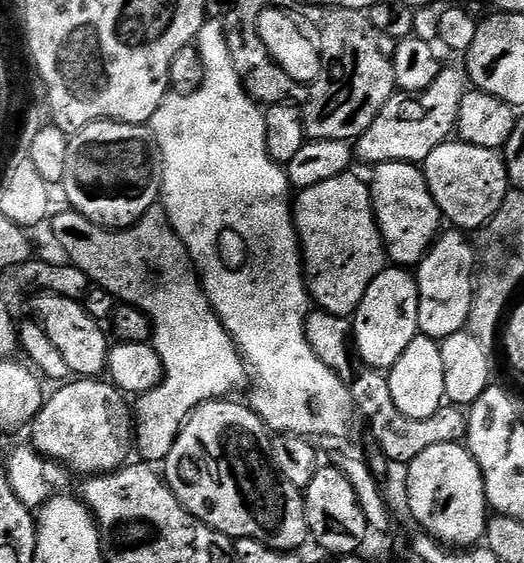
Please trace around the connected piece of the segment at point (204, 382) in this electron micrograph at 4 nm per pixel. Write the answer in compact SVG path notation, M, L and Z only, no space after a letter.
M66 207L63 208L63 213L55 212L52 220L49 222L50 229L54 232L54 237L58 240L58 245L67 253L69 264L76 265L78 268L84 271L84 275L89 277L91 282L99 289L106 289L110 292L123 305L135 305L141 313L146 314L150 319L152 326L152 344L154 350L160 355L162 360L162 383L157 385L152 391L141 394L137 398L138 406L135 404L132 409L134 436L136 438L136 453L138 453L143 462L146 463L158 463L165 462L168 451L172 451L172 443L180 435L182 425L186 422L186 417L193 411L197 405L202 405L206 401L216 401L219 399L229 398L234 395L234 392L245 383L246 377L248 381L248 366L242 359L241 353L239 353L237 347L234 345L234 341L230 337L230 332L224 328L220 318L214 314L214 310L210 307L210 300L206 297L206 294L202 292L202 282L198 280L198 274L195 273L193 265L190 263L190 254L186 252L184 243L176 235L176 231L170 226L170 220L166 218L166 210L161 207L155 207L149 209L148 212L138 220L137 225L132 225L128 229L106 229L103 225L97 225L92 223L84 215L80 215L76 210Z

